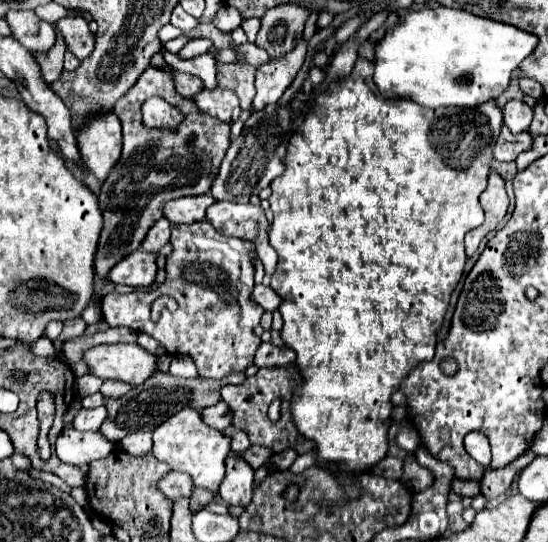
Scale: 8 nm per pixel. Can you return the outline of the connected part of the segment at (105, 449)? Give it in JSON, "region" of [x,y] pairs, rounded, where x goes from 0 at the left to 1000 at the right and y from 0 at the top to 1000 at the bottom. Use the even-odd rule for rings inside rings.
{"region":[[[117,792],[106,806],[106,843],[128,858],[161,858],[172,847],[190,847],[204,828],[208,817],[179,795]]]}

